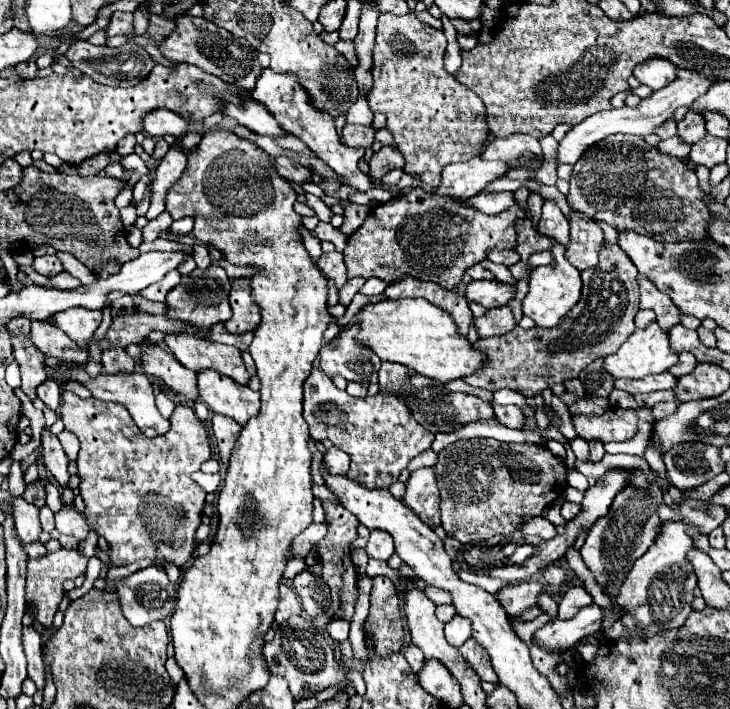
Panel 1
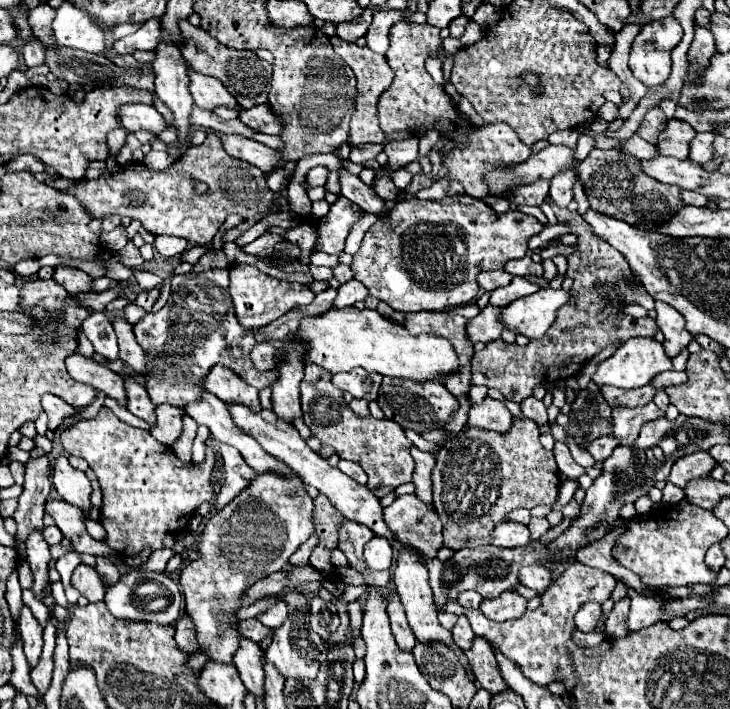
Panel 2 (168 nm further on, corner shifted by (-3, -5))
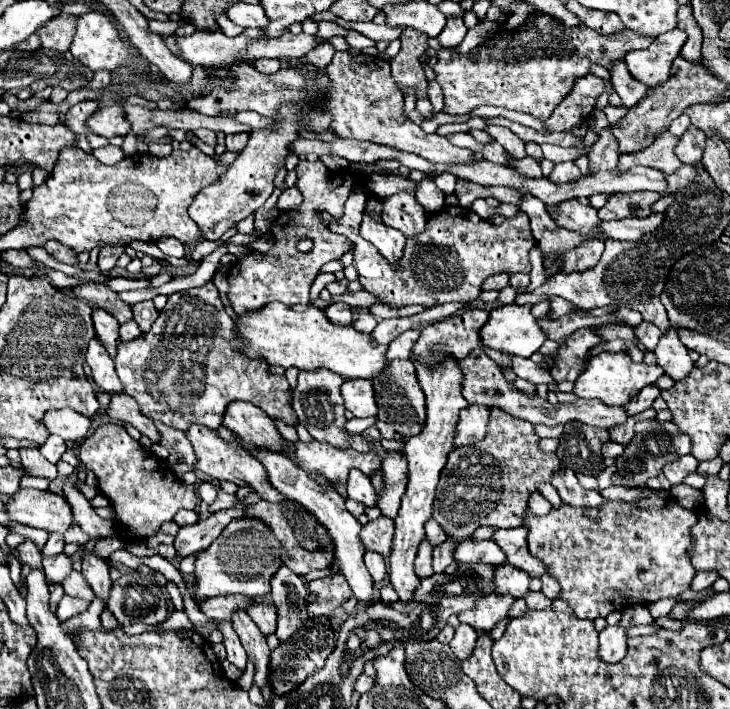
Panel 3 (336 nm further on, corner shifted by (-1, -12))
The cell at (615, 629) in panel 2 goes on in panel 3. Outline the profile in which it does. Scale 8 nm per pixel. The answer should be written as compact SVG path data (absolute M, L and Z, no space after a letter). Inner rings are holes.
M622 618L620 624L606 626L600 632L600 646L598 646L600 660L614 664L626 656L626 628L628 622Z

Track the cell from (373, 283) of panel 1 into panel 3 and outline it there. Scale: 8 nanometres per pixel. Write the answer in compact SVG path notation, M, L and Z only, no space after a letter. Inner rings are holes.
M360 314L360 316L352 322L352 326L354 326L358 332L370 334L370 332L376 328L376 320L374 320L372 314Z

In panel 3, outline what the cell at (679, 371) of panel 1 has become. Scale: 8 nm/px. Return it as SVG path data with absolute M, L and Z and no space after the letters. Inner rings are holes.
M646 386L646 388L642 388L642 392L640 392L638 396L634 396L634 398L624 406L624 410L626 410L628 416L640 414L642 410L650 408L652 402L654 402L658 396L660 396L660 390L658 390L658 388L654 388L654 386Z

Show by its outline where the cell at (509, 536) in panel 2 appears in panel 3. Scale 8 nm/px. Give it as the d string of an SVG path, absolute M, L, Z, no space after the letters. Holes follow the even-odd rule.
M464 540L454 548L454 560L458 564L504 564L506 562L506 554L498 548L498 544L494 544L492 540Z

